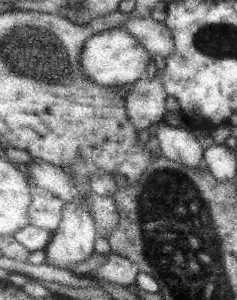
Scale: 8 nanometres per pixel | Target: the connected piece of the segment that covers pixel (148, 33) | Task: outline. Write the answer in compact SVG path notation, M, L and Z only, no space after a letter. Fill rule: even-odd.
M135 17L125 20L117 28L125 28L133 34L150 53L150 57L160 55L166 58L174 51L171 32L163 22L153 21L150 17Z

